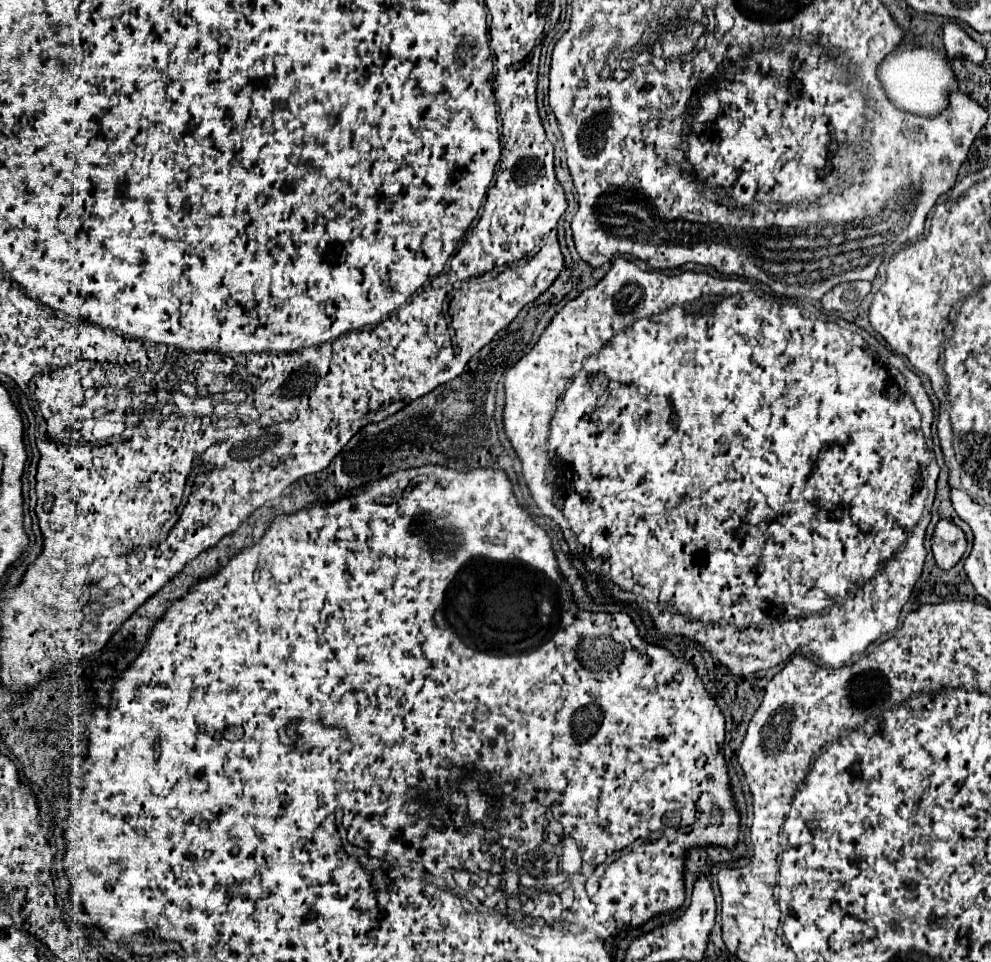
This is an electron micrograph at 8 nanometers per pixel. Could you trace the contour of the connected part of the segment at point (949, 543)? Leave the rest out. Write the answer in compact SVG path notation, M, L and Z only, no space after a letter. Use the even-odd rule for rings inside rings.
M940 520L936 524L930 546L932 546L932 556L936 560L936 566L942 570L950 570L960 562L960 558L966 552L966 536L954 522Z

